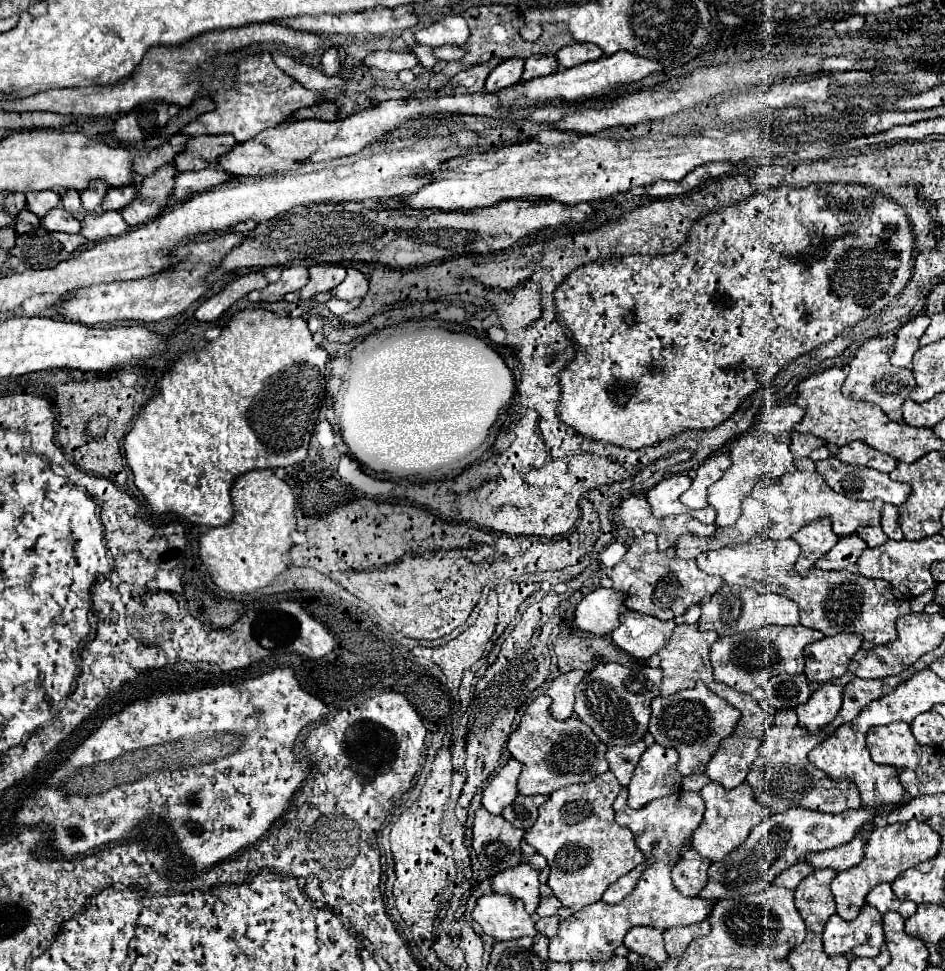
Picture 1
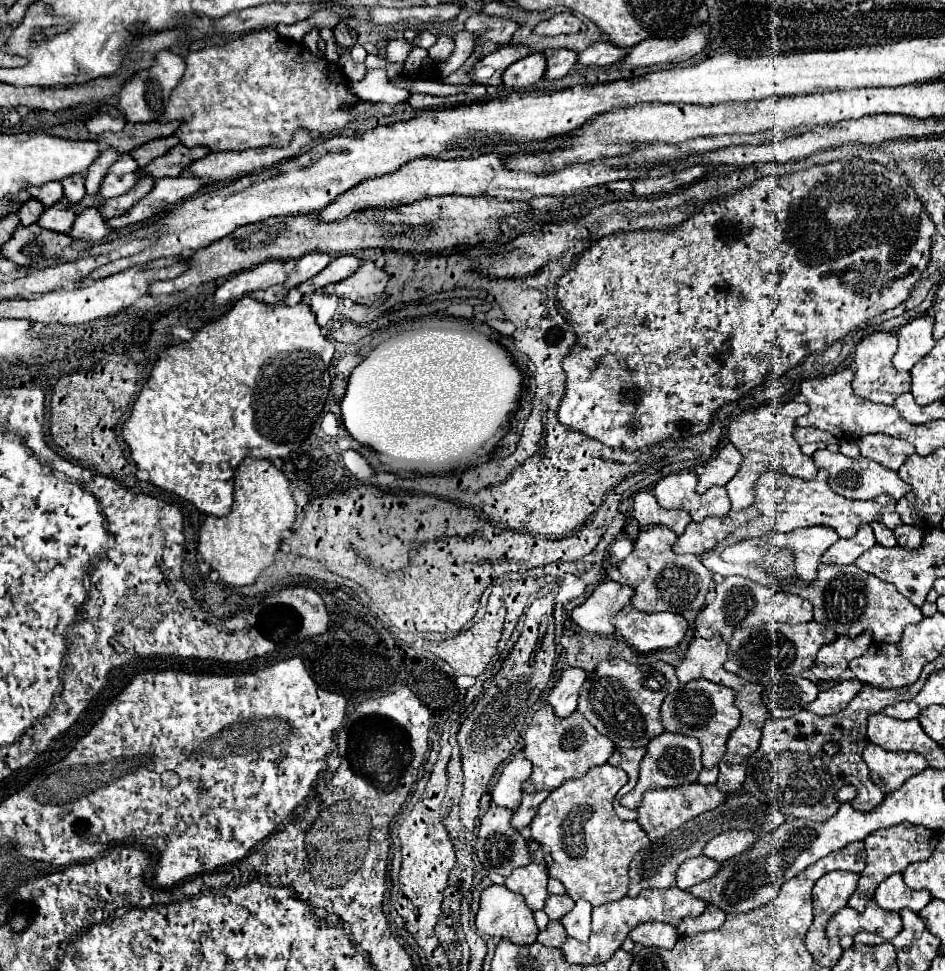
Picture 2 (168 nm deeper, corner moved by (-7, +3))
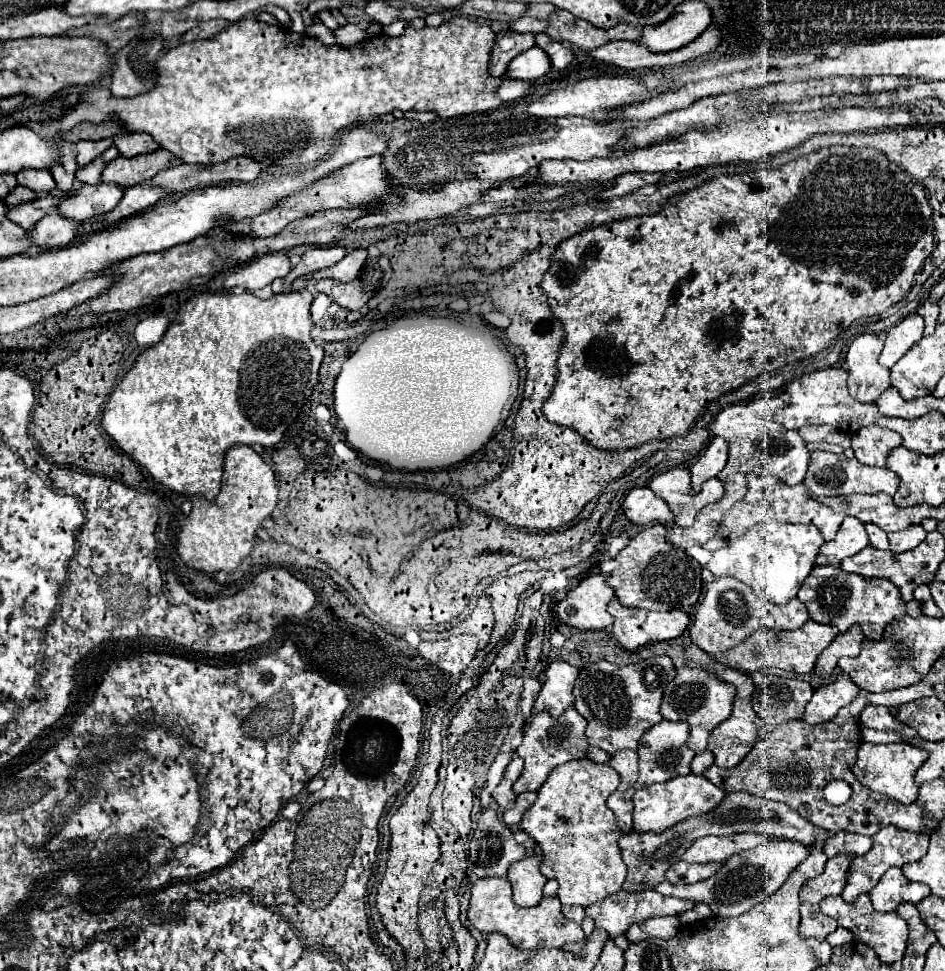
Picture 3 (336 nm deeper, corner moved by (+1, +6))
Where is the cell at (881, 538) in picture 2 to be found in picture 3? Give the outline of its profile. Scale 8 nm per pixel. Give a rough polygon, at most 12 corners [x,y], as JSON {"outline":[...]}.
{"outline":[[865,525],[869,543],[877,549],[889,549],[887,533],[881,527]]}

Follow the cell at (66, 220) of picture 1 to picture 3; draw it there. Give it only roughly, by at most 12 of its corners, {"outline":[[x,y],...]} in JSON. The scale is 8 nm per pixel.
{"outline":[[51,197],[7,209],[7,219],[29,231],[51,207]]}

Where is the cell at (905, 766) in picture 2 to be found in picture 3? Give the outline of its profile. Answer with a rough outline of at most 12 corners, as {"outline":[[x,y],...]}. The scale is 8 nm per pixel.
{"outline":[[861,743],[852,767],[871,791],[915,803],[927,751]]}

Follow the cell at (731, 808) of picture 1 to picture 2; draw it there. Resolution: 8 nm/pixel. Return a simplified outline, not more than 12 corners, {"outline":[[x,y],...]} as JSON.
{"outline":[[727,830],[705,844],[703,854],[725,862],[753,846],[751,830]]}

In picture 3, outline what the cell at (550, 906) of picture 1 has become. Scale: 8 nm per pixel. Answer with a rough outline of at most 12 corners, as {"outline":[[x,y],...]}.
{"outline":[[507,877],[473,883],[467,911],[481,933],[517,949],[587,939],[557,897],[517,907]]}

